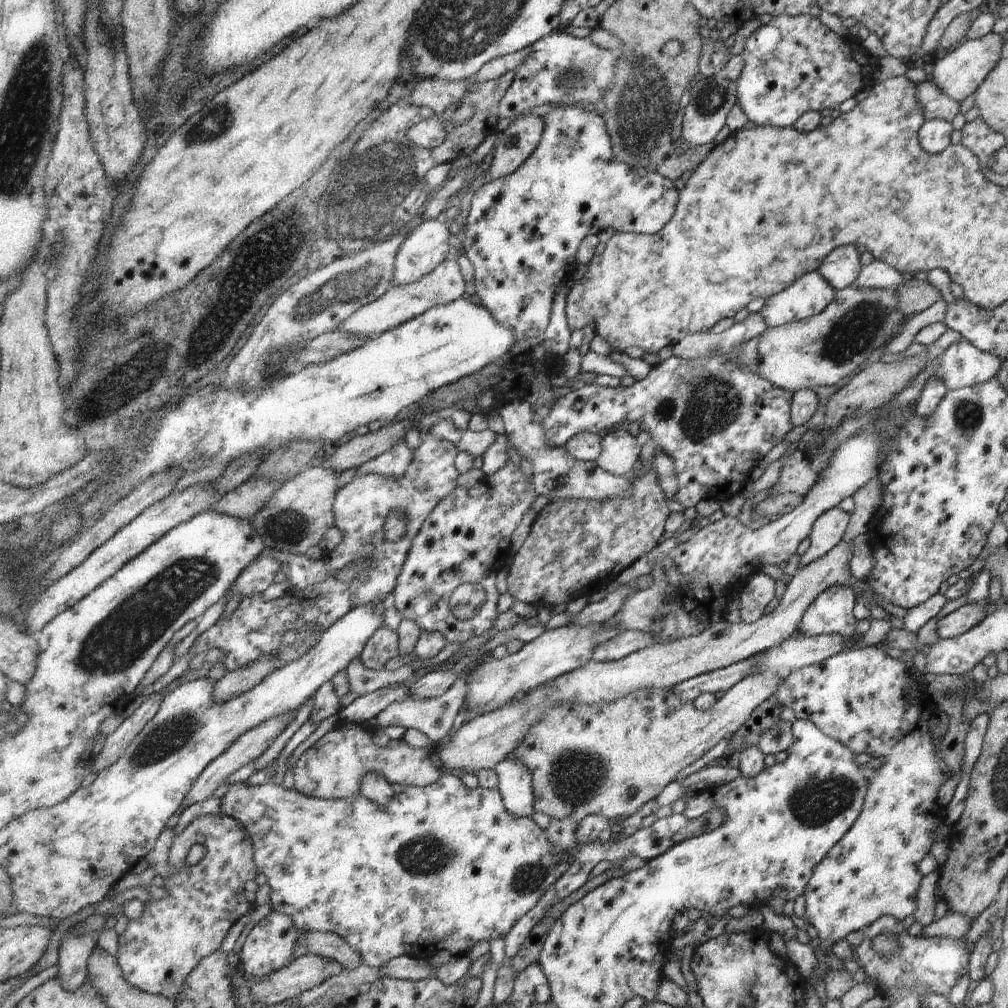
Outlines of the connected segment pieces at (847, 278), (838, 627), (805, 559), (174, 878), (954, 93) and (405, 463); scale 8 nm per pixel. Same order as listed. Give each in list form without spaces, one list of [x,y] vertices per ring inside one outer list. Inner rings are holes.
[[[838,246],[816,268],[817,274],[836,291],[852,285],[859,270],[859,254],[853,246]]]
[[[827,586],[807,606],[797,632],[805,637],[825,634],[856,636],[852,608],[854,593],[849,586]]]
[[[836,507],[819,514],[809,531],[809,547],[799,558],[799,568],[827,554],[843,538],[849,517],[850,513]]]
[[[223,812],[221,814],[195,818],[195,820],[190,822],[178,836],[174,837],[169,851],[166,852],[168,866],[169,868],[173,868],[173,875],[163,879],[164,884],[162,887],[165,889],[166,896],[164,898],[156,899],[156,901],[151,902],[151,904],[145,905],[145,909],[141,916],[135,918],[135,920],[131,920],[128,923],[125,932],[118,936],[118,964],[122,967],[126,980],[129,980],[133,986],[139,987],[147,993],[163,995],[165,998],[170,998],[175,1001],[179,996],[179,993],[182,992],[183,986],[186,985],[187,977],[189,977],[191,972],[199,966],[199,962],[203,962],[207,956],[217,952],[219,948],[221,948],[221,944],[223,944],[227,932],[233,928],[233,924],[237,924],[237,920],[239,920],[241,916],[245,916],[245,914],[251,910],[251,906],[255,905],[255,892],[257,892],[257,888],[259,888],[257,882],[255,882],[255,878],[257,878],[257,875],[259,874],[259,868],[254,860],[254,852],[255,848],[253,840],[251,840],[251,836],[246,828],[243,827],[243,824],[239,822],[238,819],[227,816],[227,814]],[[197,844],[201,844],[201,846],[206,849],[204,857],[197,864],[188,866],[185,864],[185,858],[187,858],[189,850],[191,850],[193,846],[197,846]]]
[[[989,32],[985,36],[978,39],[963,39],[952,49],[947,50],[941,59],[935,59],[931,66],[931,80],[933,84],[949,98],[953,98],[955,102],[960,103],[969,94],[977,90],[977,87],[983,79],[995,68],[995,64],[999,60],[1001,46],[1003,46],[1003,34]]]
[[[397,442],[389,452],[375,460],[370,460],[356,470],[357,474],[383,474],[391,478],[403,478],[414,461],[416,450],[411,450],[407,442]]]

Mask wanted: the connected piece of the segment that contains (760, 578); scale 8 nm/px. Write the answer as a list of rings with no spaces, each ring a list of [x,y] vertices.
[[[763,572],[747,577],[739,592],[739,617],[741,623],[752,623],[763,615],[763,608],[779,592],[780,586]]]

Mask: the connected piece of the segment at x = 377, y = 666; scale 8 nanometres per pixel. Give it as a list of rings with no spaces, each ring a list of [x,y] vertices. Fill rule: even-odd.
[[[384,624],[371,640],[367,643],[364,653],[366,665],[371,670],[383,670],[383,666],[401,656],[401,648],[399,648],[399,634],[393,630],[389,630]]]

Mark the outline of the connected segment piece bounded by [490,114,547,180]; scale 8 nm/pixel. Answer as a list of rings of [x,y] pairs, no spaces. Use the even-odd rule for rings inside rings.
[[[523,114],[510,122],[509,126],[499,132],[497,146],[493,155],[493,162],[490,168],[491,178],[497,180],[513,174],[518,168],[521,168],[531,155],[539,148],[539,144],[543,142],[543,134],[545,134],[545,120],[543,116],[535,114]]]

